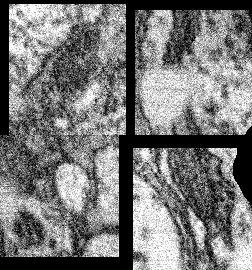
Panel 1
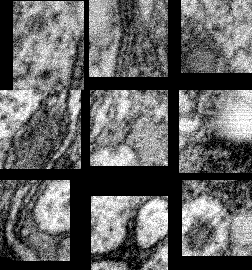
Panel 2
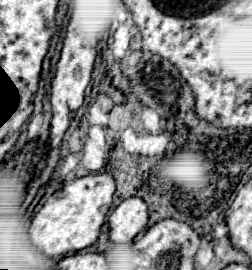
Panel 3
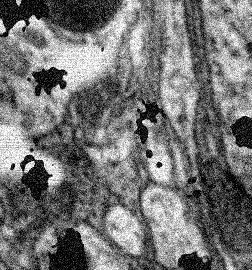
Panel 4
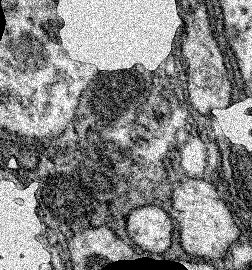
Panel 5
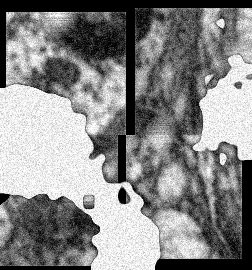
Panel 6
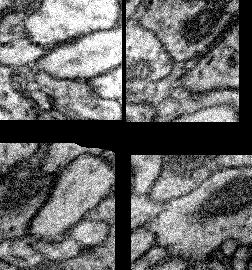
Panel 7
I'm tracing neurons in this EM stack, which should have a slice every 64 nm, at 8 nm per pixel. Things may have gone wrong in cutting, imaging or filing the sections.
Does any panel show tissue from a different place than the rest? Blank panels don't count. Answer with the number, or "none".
7

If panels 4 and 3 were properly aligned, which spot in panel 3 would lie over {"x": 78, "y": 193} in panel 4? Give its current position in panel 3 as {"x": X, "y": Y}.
{"x": 165, "y": 192}

